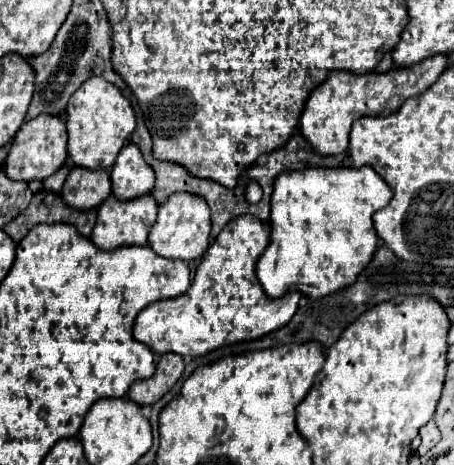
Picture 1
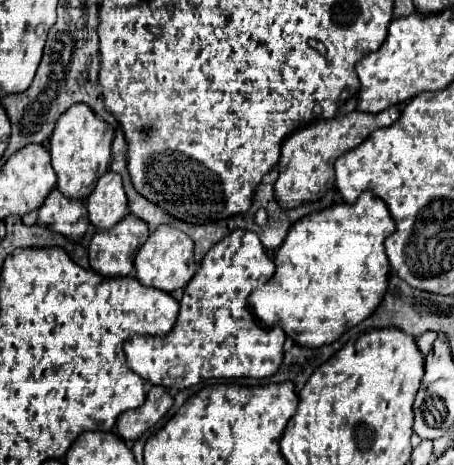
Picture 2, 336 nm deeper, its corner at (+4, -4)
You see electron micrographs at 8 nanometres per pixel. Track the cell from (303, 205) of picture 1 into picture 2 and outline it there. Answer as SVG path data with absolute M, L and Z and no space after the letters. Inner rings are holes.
M365 191L355 205L333 205L329 209L317 211L315 215L309 215L307 219L301 219L295 223L295 227L291 227L283 247L275 255L275 275L261 289L249 295L253 315L257 315L257 321L267 327L281 327L285 335L301 347L319 349L337 341L347 329L371 317L387 293L391 265L385 255L383 241L393 231L395 223L391 213L387 211L385 203L371 191Z

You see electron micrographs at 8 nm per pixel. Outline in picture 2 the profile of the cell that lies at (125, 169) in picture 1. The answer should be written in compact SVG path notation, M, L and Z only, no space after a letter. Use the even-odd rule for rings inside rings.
M109 171L97 181L95 189L87 197L87 211L89 221L97 229L109 229L119 223L119 219L123 219L127 213L127 195L117 173Z

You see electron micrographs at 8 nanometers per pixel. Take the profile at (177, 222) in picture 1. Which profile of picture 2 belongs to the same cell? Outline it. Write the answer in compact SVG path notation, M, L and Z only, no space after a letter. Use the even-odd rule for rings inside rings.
M157 227L147 243L139 249L135 255L135 279L145 287L155 287L165 293L173 293L177 289L183 289L191 277L195 275L195 259L193 259L193 243L187 235L181 231L175 231L173 227Z

